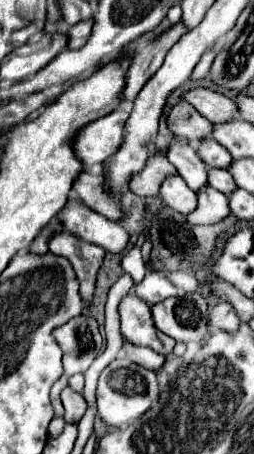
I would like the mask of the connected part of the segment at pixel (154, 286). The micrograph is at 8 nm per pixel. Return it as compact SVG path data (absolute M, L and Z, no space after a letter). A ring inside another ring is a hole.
M146 273L146 277L136 285L136 295L148 305L156 305L162 299L176 297L176 287L162 273Z

